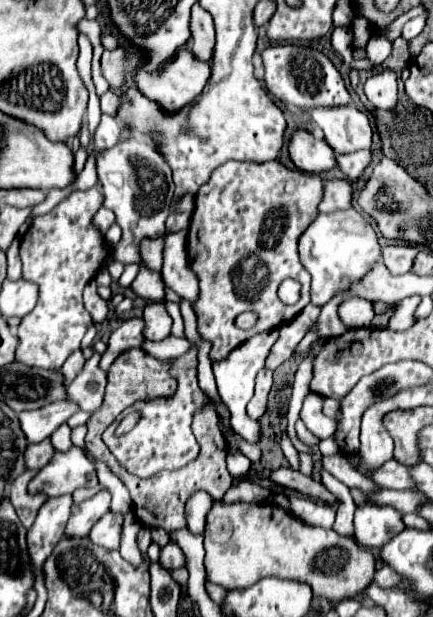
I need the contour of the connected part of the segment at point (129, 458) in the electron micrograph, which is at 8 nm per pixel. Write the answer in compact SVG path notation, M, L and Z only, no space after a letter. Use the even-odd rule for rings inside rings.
M191 343L191 349L175 359L169 359L171 365L171 373L177 379L177 389L173 395L169 397L161 397L161 399L153 399L153 401L137 401L133 403L127 411L123 411L103 433L103 441L109 447L109 451L115 455L115 459L133 475L137 477L151 477L161 469L167 471L175 471L181 469L185 465L189 465L189 461L193 461L193 457L197 457L197 453L201 451L197 447L195 435L191 431L191 423L195 413L213 407L217 417L219 417L219 425L223 433L233 431L229 425L229 411L227 405L221 403L217 405L199 385L197 385L197 345ZM129 411L139 411L141 419L139 423L127 433L127 435L115 435L115 429L119 425L119 421L129 413Z

